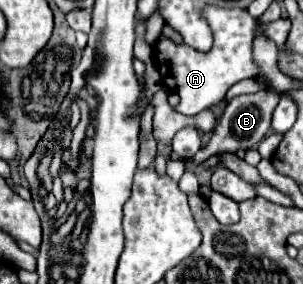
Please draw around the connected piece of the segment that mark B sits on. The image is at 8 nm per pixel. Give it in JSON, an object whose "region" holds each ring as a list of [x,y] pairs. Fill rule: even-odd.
{"region":[[[261,90],[257,94],[243,94],[243,96],[237,96],[231,102],[227,102],[223,116],[217,120],[217,124],[213,128],[213,136],[211,136],[209,144],[195,154],[195,164],[201,164],[215,154],[223,154],[223,152],[235,154],[237,150],[257,148],[259,142],[271,130],[271,116],[273,116],[277,102],[279,102],[279,96],[273,92],[267,92],[267,90]]]}

